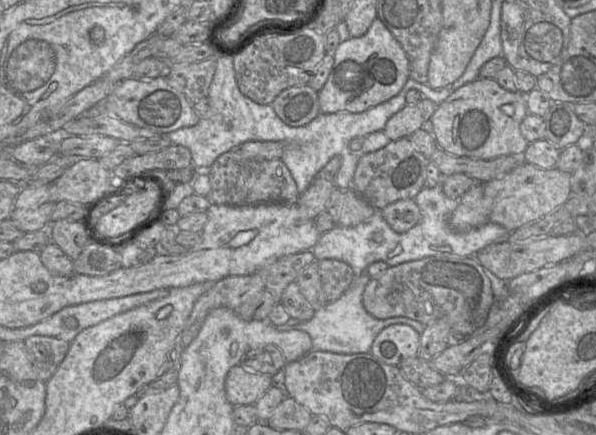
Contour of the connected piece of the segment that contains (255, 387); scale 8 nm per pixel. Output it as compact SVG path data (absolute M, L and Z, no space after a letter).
M233 366L225 379L225 392L233 405L252 405L273 385L272 376L243 367Z

